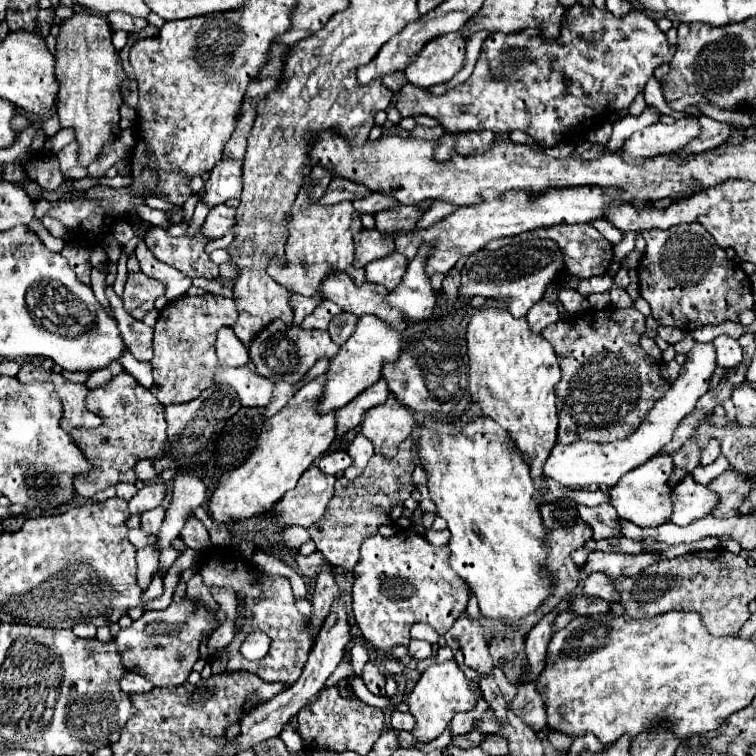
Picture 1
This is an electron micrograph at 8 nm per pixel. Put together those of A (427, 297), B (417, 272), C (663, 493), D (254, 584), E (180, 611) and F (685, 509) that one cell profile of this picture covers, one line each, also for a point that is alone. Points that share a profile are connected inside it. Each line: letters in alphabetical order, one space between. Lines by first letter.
A B
C
D
E
F

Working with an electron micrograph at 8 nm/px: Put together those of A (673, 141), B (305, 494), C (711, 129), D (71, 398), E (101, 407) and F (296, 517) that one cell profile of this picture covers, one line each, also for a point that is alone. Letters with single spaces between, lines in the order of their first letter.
A
B F
C
D
E

